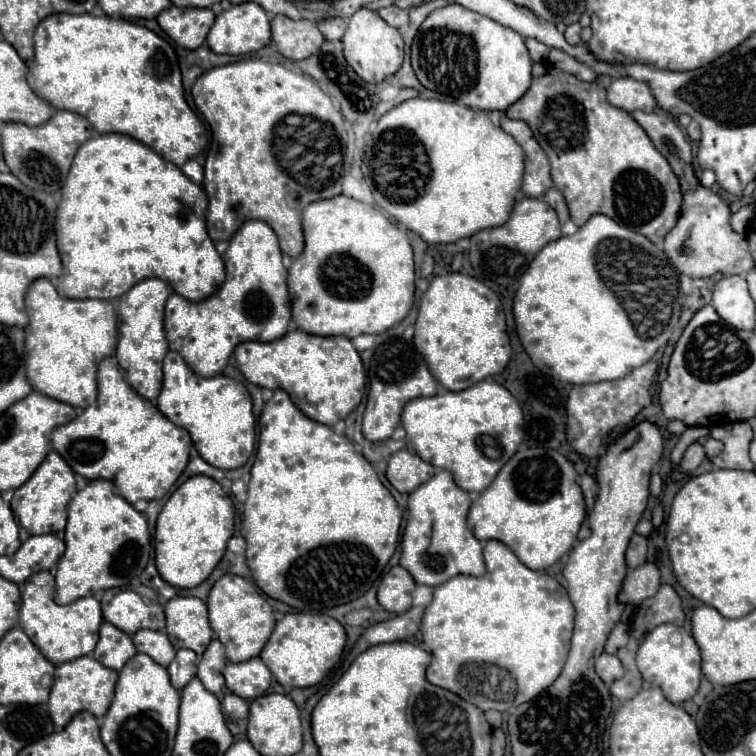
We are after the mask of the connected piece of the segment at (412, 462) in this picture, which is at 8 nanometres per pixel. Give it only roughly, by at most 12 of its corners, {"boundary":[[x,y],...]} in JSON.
{"boundary":[[397,451],[387,479],[399,493],[411,493],[445,469],[419,455]]}

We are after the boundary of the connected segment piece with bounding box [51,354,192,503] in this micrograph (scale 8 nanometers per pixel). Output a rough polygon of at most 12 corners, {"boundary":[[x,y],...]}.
{"boundary":[[114,354],[95,411],[55,427],[75,473],[161,499],[191,437],[131,391]]}

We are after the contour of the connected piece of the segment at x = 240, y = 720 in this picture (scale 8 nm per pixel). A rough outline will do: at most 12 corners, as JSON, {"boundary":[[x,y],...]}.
{"boundary":[[225,693],[223,715],[229,731],[247,729],[249,705],[235,693]]}

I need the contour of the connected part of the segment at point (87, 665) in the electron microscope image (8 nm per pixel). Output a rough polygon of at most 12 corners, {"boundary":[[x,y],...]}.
{"boundary":[[91,655],[57,665],[49,715],[103,717],[117,671]]}

